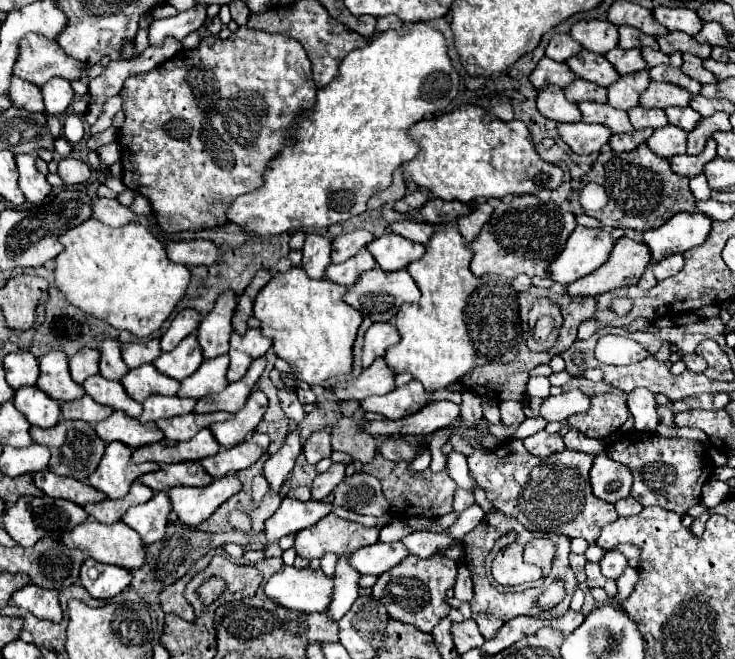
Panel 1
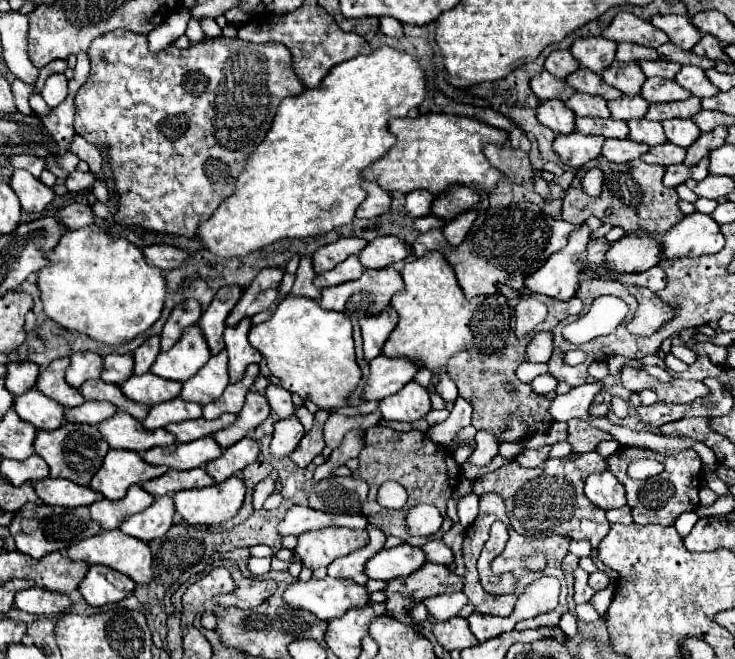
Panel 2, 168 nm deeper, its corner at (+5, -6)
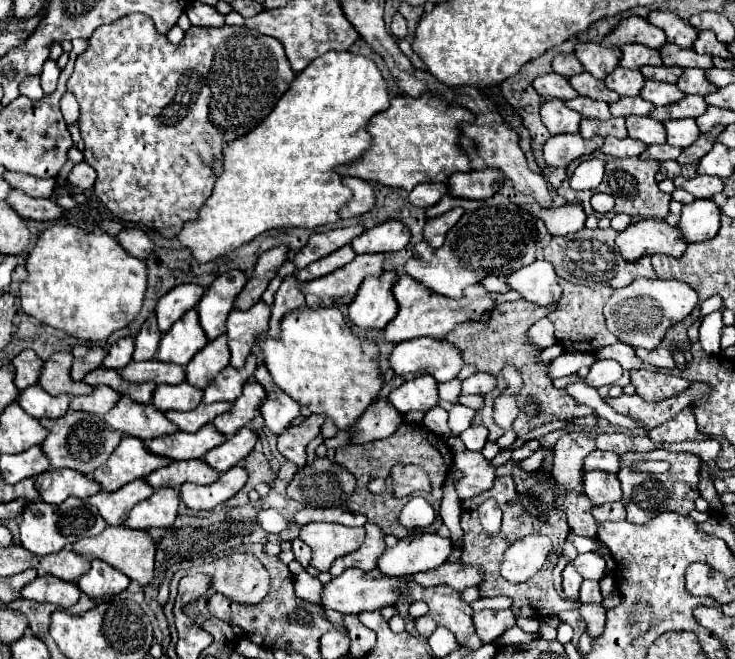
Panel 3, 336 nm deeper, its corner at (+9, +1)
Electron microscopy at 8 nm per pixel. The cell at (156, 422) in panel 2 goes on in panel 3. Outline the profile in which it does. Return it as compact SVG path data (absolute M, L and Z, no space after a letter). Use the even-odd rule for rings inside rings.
M185 381L181 385L157 385L153 391L153 405L159 411L193 411L203 399L201 389L189 387Z

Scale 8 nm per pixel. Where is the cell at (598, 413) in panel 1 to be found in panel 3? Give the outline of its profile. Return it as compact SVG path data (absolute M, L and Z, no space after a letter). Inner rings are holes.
M567 431L553 447L553 475L567 489L579 493L583 489L583 459L595 449L595 435L585 431Z

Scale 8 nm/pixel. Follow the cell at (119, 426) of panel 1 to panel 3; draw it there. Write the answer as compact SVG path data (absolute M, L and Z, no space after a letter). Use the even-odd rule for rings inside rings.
M121 397L117 405L109 413L105 413L105 423L113 431L137 437L141 441L177 431L177 427L167 421L163 413L157 413L153 405L137 405L129 397Z

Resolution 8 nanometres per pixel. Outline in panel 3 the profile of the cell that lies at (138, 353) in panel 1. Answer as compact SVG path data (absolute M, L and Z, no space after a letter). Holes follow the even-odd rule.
M149 315L149 319L143 323L139 335L135 337L135 353L133 361L149 361L155 357L157 345L159 345L161 333L157 329L157 319L155 315Z

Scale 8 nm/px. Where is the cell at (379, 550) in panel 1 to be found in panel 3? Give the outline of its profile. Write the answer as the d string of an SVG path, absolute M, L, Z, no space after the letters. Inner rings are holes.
M423 533L423 537L419 537L419 539L401 539L401 541L397 541L395 547L387 549L377 559L377 569L381 573L385 573L387 577L411 577L413 573L429 571L429 569L435 569L441 563L445 563L451 549L453 549L451 539L443 539L437 533Z

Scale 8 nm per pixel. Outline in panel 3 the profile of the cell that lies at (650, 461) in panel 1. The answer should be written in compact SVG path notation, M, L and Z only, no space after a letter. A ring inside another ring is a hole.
M665 449L649 451L649 453L625 453L621 455L621 469L617 473L623 489L623 505L627 509L629 523L647 523L649 519L657 517L663 511L675 511L679 515L687 515L695 507L695 499L699 497L699 465L701 459L693 453L671 453ZM639 459L667 459L671 469L659 475L651 473L635 473L631 471L631 463Z

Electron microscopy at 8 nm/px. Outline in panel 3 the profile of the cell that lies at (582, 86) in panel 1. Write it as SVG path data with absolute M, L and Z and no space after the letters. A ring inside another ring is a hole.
M581 95L575 99L569 99L567 107L589 119L609 119L611 117L607 103L601 103L601 101L589 99L589 97L581 97Z

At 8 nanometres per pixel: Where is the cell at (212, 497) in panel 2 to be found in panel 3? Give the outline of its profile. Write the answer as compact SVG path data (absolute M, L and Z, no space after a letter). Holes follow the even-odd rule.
M233 467L211 485L195 485L195 483L183 483L179 489L181 503L193 511L207 511L213 509L233 495L237 495L247 481L247 471L243 467Z

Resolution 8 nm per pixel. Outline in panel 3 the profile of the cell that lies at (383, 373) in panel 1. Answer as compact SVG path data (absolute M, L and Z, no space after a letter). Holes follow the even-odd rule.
M421 337L417 341L403 341L401 345L395 345L389 357L389 367L403 381L427 373L443 383L457 377L463 361L457 347L447 341L429 341L427 337Z

